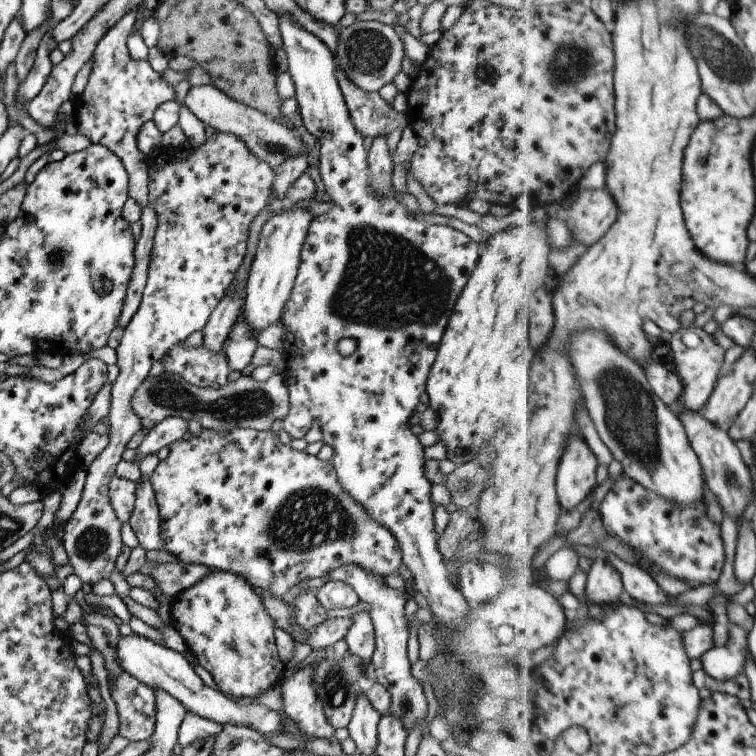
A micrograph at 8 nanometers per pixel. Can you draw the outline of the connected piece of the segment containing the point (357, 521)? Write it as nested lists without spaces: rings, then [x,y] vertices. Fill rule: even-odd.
[[[202,428],[197,437],[190,436],[188,440],[175,440],[169,444],[164,460],[158,461],[149,477],[153,489],[155,506],[159,513],[159,534],[162,534],[163,550],[174,556],[177,562],[183,564],[198,564],[205,568],[225,570],[241,576],[254,591],[269,592],[277,600],[285,599],[289,589],[305,579],[321,578],[331,574],[335,568],[348,567],[349,564],[361,568],[363,572],[371,572],[377,576],[388,576],[403,567],[402,552],[391,532],[371,520],[365,510],[353,502],[337,482],[337,474],[330,461],[319,462],[315,455],[310,455],[300,446],[293,449],[280,444],[271,430],[255,430],[253,428],[233,428],[229,432],[215,432]]]

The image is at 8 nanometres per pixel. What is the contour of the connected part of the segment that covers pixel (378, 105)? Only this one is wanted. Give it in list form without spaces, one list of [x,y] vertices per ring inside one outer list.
[[[335,63],[334,73],[351,122],[363,139],[381,134],[386,136],[395,128],[402,129],[408,125],[405,115],[397,114],[391,105],[385,104],[378,91],[369,92],[355,86],[339,70],[339,64]]]

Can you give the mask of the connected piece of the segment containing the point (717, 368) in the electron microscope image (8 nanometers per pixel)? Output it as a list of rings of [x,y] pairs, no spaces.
[[[680,328],[679,331],[672,334],[672,338],[669,341],[671,343],[671,349],[673,352],[673,359],[676,369],[674,372],[680,376],[683,380],[683,394],[681,394],[680,402],[673,407],[673,410],[677,414],[681,412],[703,412],[704,408],[709,402],[709,398],[713,396],[713,392],[716,391],[717,383],[720,382],[719,372],[725,368],[725,363],[723,362],[723,356],[725,356],[725,351],[717,342],[713,334],[708,334],[702,328],[698,330],[700,337],[700,342],[691,348],[683,342],[683,336],[687,336],[688,329]]]

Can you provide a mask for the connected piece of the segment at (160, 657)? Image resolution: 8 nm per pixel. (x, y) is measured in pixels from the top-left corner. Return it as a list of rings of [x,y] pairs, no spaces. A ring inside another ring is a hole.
[[[132,632],[117,638],[115,656],[117,656],[117,664],[123,672],[133,676],[137,682],[145,684],[147,688],[163,690],[165,694],[173,696],[187,712],[195,712],[197,716],[220,725],[231,722],[234,725],[251,727],[259,734],[279,735],[279,726],[281,726],[279,712],[269,710],[269,708],[264,705],[259,706],[259,704],[237,704],[223,693],[207,687],[182,654],[168,649],[164,645],[154,643]]]

